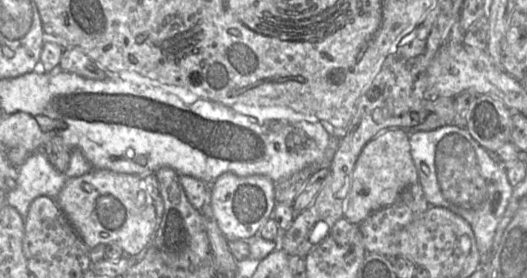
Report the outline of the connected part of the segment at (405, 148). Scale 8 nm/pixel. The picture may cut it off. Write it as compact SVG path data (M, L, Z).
M402 128L386 129L364 146L355 163L344 216L359 225L372 212L392 205L401 192L415 183L419 181L410 153L409 133Z

